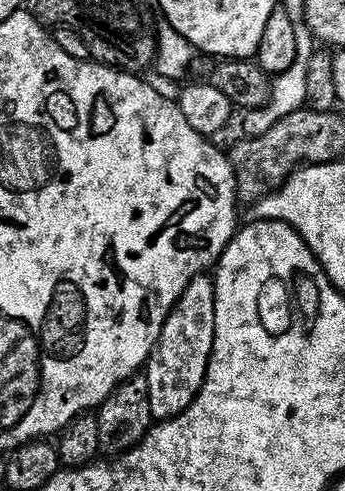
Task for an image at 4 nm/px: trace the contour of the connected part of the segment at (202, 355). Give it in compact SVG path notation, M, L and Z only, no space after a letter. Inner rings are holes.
M190 289L181 295L180 302L161 330L157 347L149 357L147 378L149 400L154 420L164 421L182 415L195 401L203 389L211 353L215 345L215 301L216 290L197 291Z

